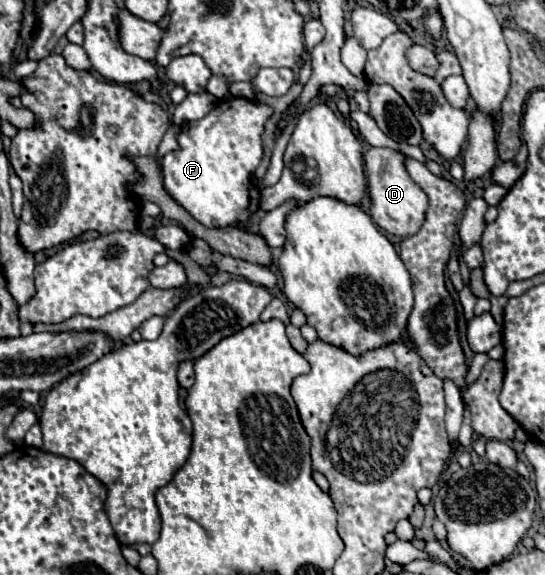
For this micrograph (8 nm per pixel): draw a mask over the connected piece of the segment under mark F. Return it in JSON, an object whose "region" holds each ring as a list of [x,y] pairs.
{"region":[[[224,98],[204,118],[186,122],[178,134],[178,150],[168,152],[162,160],[164,188],[168,194],[208,228],[224,228],[234,222],[246,224],[248,216],[258,210],[258,190],[250,186],[250,174],[262,160],[262,132],[272,114],[274,110],[266,104],[254,104],[246,98]]]}

